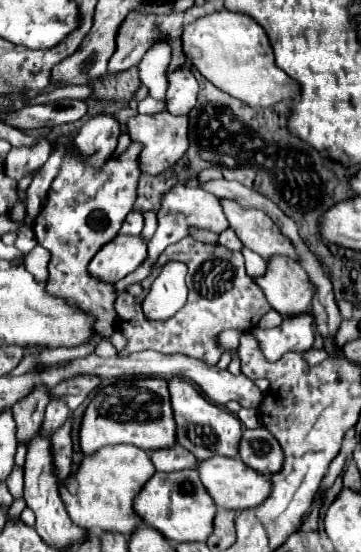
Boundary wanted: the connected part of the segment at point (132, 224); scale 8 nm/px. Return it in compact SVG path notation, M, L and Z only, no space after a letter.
M131 211L121 227L121 233L131 233L131 235L137 235L141 233L143 229L143 215L139 211Z

